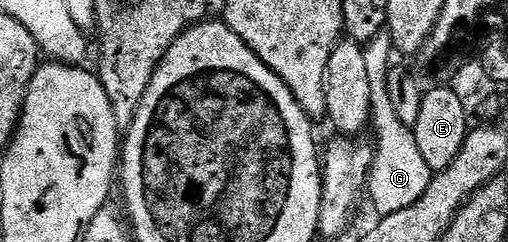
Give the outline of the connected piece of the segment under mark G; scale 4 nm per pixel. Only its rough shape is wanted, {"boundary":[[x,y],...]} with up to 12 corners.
{"boundary":[[387,31],[364,46],[376,128],[367,200],[380,217],[418,203],[430,187],[414,129],[387,91]]}

